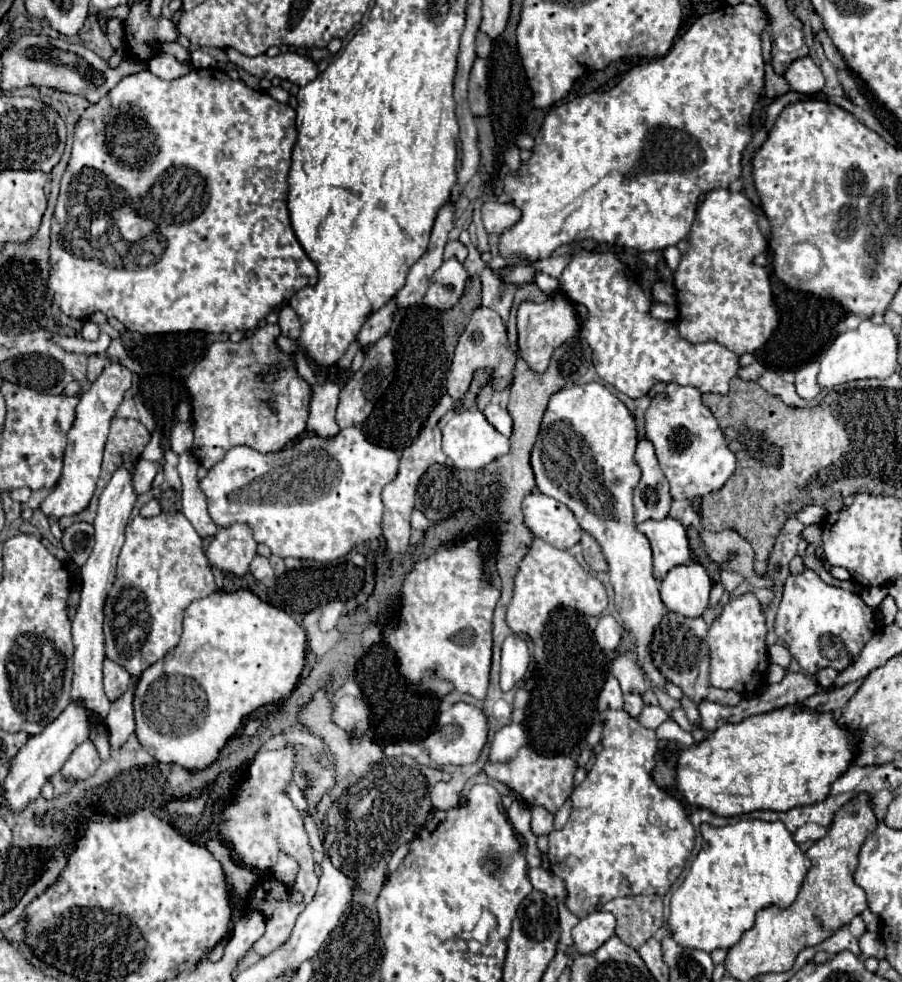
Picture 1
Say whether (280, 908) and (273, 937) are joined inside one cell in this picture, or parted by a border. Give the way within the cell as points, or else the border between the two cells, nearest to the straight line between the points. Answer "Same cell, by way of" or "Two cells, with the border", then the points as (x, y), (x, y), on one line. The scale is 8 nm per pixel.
Same cell, by way of (274, 923)

